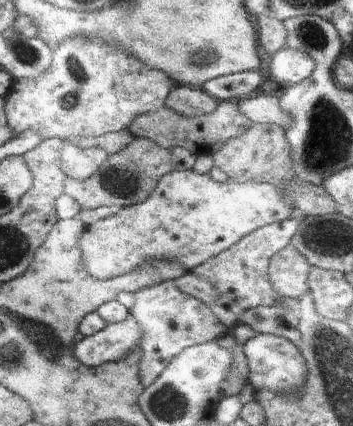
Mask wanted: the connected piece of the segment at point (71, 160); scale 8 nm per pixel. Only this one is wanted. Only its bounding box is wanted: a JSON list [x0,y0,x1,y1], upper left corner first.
[60,142,108,180]

